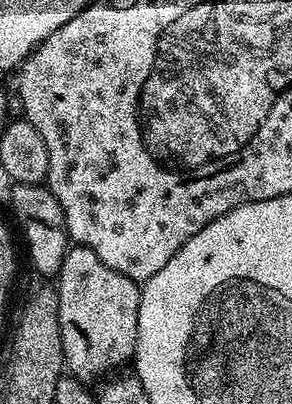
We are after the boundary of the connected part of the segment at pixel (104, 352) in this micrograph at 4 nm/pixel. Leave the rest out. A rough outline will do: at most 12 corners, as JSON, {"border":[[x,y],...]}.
{"border":[[73,244],[54,288],[64,363],[135,358],[141,290]]}

